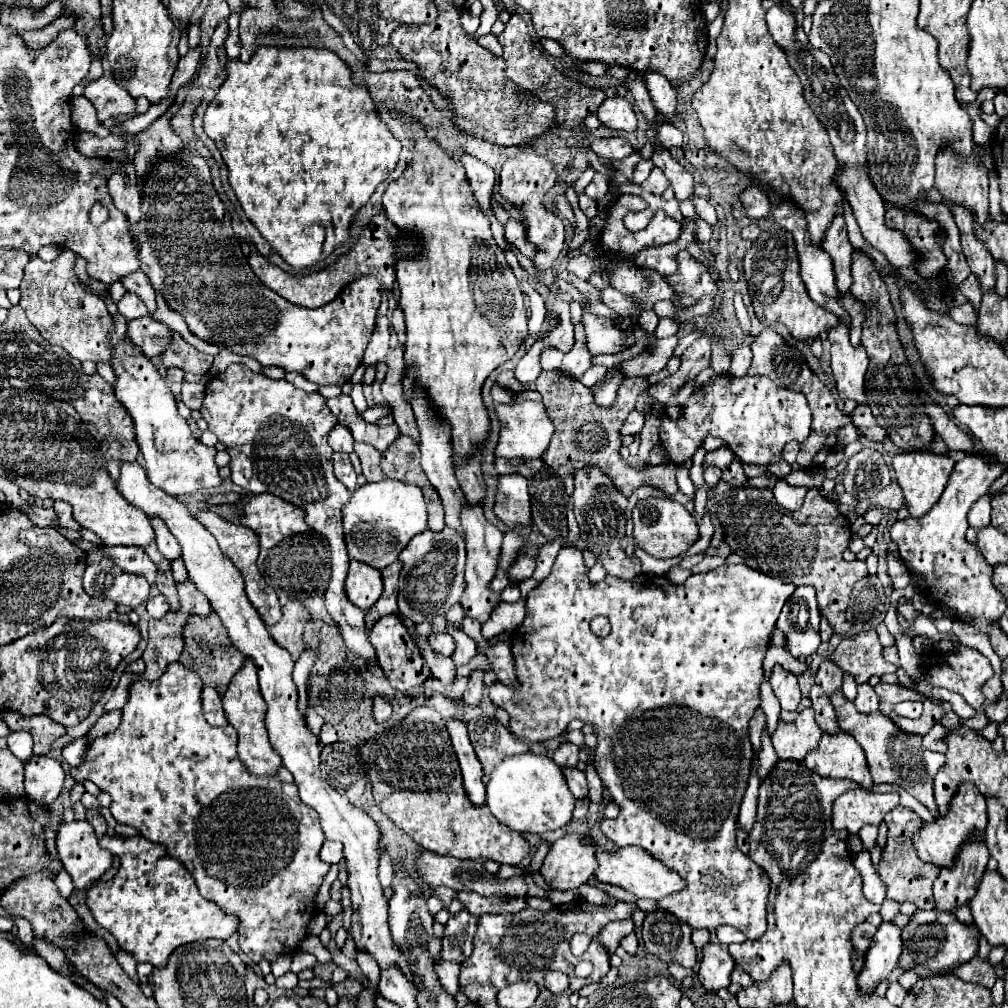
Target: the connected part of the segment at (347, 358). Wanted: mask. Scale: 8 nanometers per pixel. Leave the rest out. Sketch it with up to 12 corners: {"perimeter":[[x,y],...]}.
{"perimeter":[[200,154],[150,170],[130,232],[198,338],[342,386],[382,284],[316,310],[256,278]]}

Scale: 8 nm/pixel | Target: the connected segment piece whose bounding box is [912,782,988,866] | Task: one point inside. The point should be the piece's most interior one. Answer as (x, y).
(938, 841)

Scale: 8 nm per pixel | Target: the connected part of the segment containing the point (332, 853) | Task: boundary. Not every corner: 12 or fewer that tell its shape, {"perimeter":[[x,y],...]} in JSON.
{"perimeter":[[324,842],[320,858],[328,864],[342,860],[342,844]]}

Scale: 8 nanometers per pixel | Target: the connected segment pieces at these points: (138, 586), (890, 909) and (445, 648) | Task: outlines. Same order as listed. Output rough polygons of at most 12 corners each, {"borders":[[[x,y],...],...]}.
{"borders":[[[88,554],[84,590],[136,608],[150,584],[102,556]],[[884,900],[880,916],[884,922],[894,920],[900,910],[898,902]],[[432,632],[428,642],[438,654],[452,656],[454,640],[446,632]]]}

